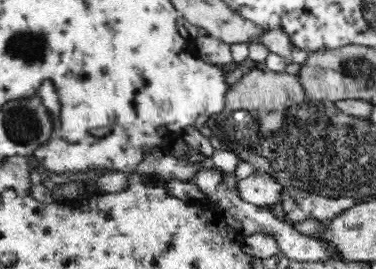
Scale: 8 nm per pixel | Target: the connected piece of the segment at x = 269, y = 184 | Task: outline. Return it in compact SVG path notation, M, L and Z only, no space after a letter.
M256 171L251 176L241 179L239 188L246 201L266 209L283 203L283 193L286 189L276 178Z

